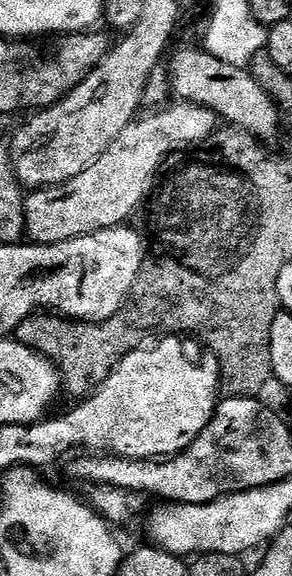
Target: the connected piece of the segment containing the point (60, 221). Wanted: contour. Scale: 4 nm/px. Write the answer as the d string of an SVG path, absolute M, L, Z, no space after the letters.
M169 102L145 114L133 119L83 174L75 174L75 178L53 188L39 188L26 195L25 234L32 243L54 244L124 225L128 221L125 219L141 203L141 207L146 203L155 177L162 171L161 163L173 151L184 153L206 143L219 127L217 113L197 104Z

